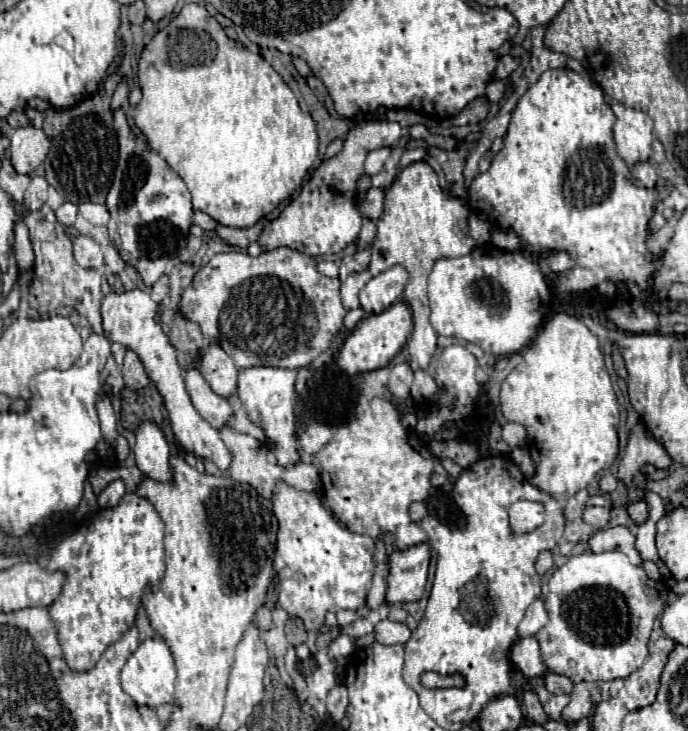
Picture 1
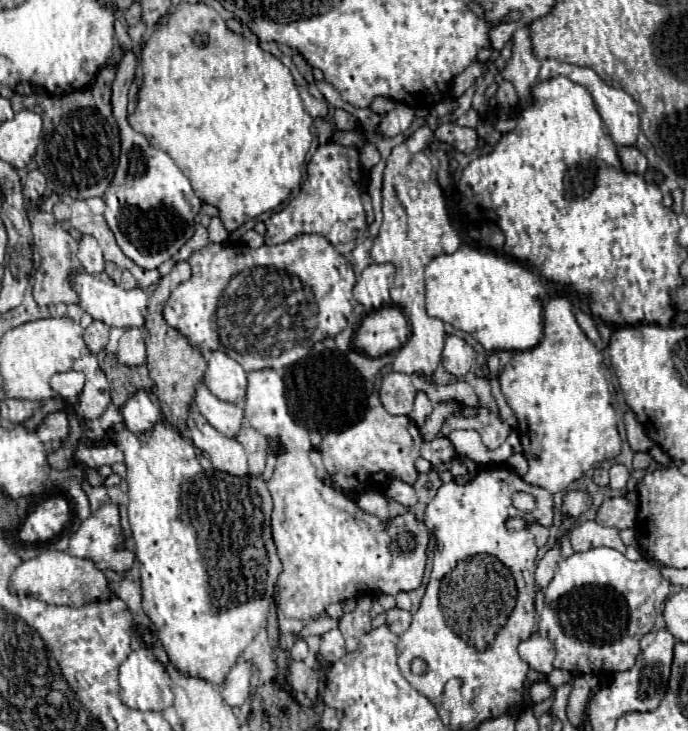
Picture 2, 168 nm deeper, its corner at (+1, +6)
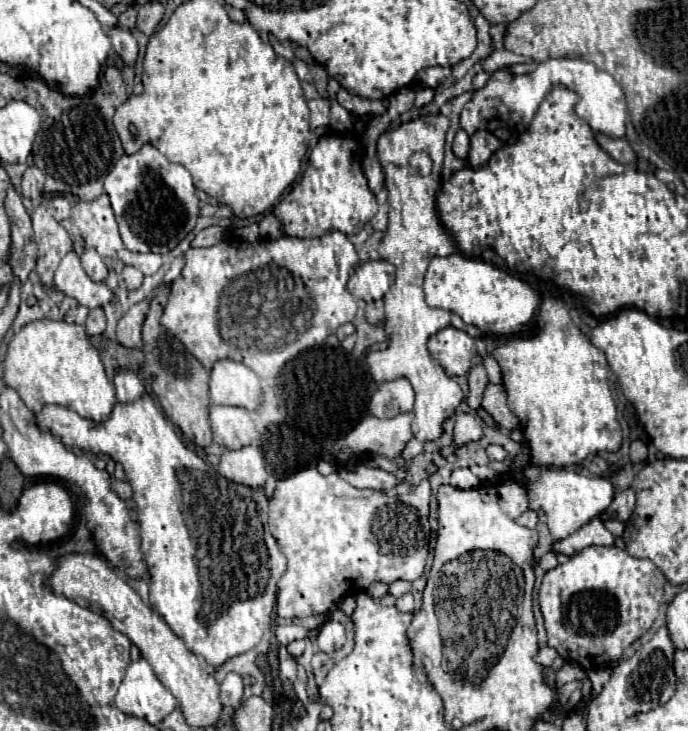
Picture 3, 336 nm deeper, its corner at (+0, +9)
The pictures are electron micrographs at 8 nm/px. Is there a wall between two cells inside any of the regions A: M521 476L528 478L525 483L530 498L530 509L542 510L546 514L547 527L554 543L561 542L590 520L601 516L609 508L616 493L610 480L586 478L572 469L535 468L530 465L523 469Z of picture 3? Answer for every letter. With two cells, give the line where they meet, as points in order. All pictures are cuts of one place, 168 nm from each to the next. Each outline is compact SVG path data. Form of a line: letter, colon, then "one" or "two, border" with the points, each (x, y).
A: one

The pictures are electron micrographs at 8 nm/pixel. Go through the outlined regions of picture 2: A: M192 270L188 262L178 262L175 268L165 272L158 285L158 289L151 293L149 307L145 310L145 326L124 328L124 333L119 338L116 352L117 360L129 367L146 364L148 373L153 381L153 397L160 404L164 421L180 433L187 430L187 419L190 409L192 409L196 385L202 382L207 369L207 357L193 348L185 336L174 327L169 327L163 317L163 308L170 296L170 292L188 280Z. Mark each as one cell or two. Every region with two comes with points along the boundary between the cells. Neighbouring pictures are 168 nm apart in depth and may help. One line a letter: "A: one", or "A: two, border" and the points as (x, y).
A: two, border (143, 329), (145, 346), (146, 363)

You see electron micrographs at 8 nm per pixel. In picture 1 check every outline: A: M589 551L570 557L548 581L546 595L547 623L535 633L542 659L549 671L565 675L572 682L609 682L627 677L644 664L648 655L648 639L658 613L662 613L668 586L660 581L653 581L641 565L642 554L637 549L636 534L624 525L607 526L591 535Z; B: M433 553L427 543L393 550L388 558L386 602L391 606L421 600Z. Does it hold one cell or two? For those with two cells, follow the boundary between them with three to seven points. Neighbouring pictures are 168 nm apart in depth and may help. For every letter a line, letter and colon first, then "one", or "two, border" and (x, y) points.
A: two, border (589, 550), (594, 552), (620, 550), (634, 564), (640, 566)
B: one

